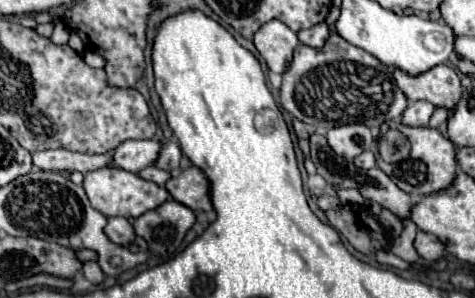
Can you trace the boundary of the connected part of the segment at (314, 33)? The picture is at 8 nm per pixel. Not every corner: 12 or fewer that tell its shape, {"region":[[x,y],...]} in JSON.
{"region":[[326,22],[298,32],[300,42],[322,48],[330,36]]}

